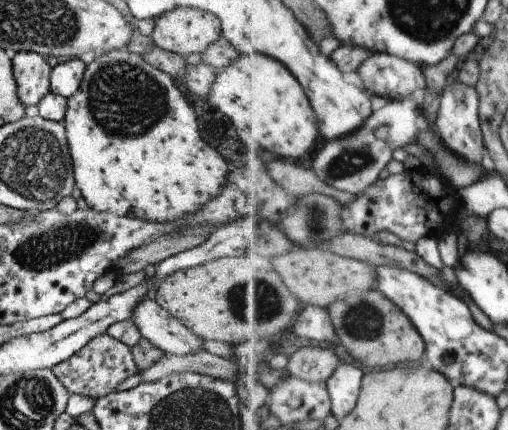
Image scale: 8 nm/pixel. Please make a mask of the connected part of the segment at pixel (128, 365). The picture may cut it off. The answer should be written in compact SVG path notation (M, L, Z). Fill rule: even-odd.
M106 332L93 337L69 358L54 364L50 371L69 394L85 395L95 400L113 392L119 382L137 372L130 346L111 338Z

